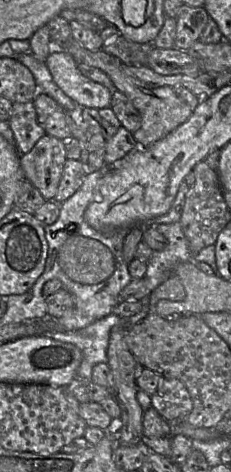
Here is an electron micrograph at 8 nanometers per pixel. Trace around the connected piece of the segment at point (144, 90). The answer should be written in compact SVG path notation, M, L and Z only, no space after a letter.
M72 39L61 45L64 46L64 51L72 56L77 65L84 64L105 72L110 77L114 89L124 93L131 100L141 116L141 127L133 133L137 147L149 147L186 122L192 115L193 108L175 94L173 87L146 84L137 78L127 75L122 70L123 62L119 58L102 50L90 51Z

